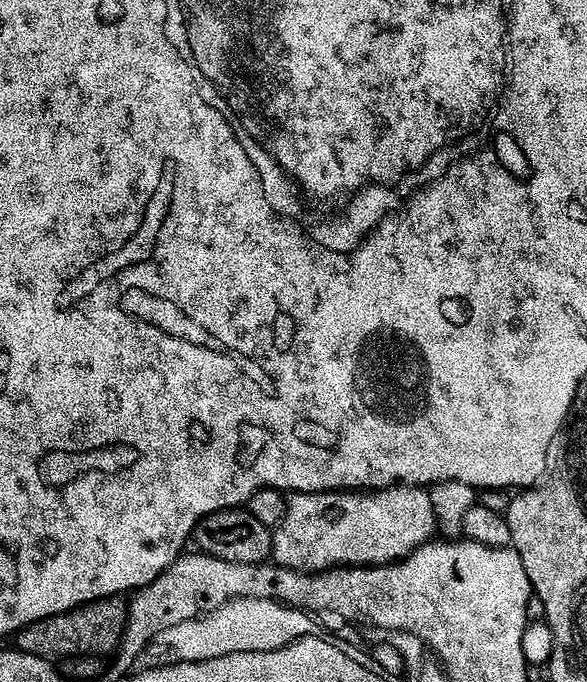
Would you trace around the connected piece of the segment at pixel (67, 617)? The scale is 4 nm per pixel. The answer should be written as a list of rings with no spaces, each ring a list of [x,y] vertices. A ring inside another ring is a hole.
[[[111,596],[105,600],[96,600],[93,604],[83,604],[81,608],[61,616],[51,616],[26,626],[16,633],[15,647],[51,662],[69,660],[71,656],[111,657],[120,651],[121,640],[128,630],[128,606],[129,601],[124,596]]]

